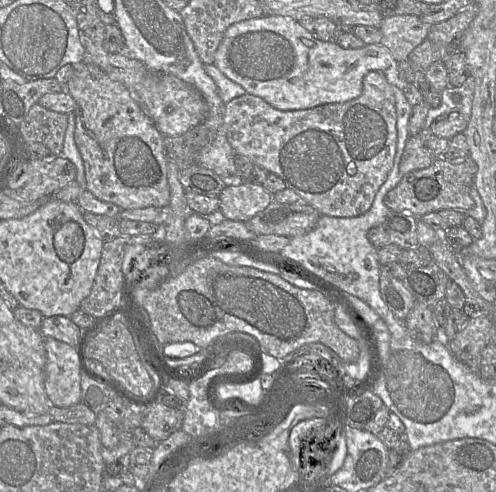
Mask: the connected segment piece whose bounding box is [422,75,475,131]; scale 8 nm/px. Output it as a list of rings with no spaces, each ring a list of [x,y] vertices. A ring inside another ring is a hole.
[[[470,75],[459,87],[446,87],[441,92],[441,103],[436,108],[430,108],[425,119],[423,130],[429,131],[432,123],[445,113],[458,112],[466,121],[470,120],[475,80]]]

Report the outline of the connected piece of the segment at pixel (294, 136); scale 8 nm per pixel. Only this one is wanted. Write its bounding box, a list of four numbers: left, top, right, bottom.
[223,71,397,217]

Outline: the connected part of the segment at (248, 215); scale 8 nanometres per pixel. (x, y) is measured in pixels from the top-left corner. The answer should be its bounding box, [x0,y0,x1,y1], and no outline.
[218,184,272,222]

